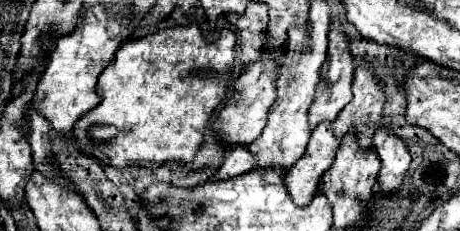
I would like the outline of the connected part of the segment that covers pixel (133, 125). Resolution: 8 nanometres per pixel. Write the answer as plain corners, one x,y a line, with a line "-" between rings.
199,23
177,25
171,29
157,31
153,35
145,35
143,39
131,39
123,43
109,67
103,69
97,83
97,93
101,95
101,103
97,109
81,117
75,127
75,139
85,151
87,145
87,127
93,123
111,123
119,129
119,135
105,145
93,147
91,155
95,155
101,163
113,167
159,167
163,163
179,161
189,163
197,155
203,139
205,139
205,125
209,123
213,111
223,103
227,93
227,83
233,69
233,55
235,55
235,33
231,29
221,29
215,43
209,43
203,37

